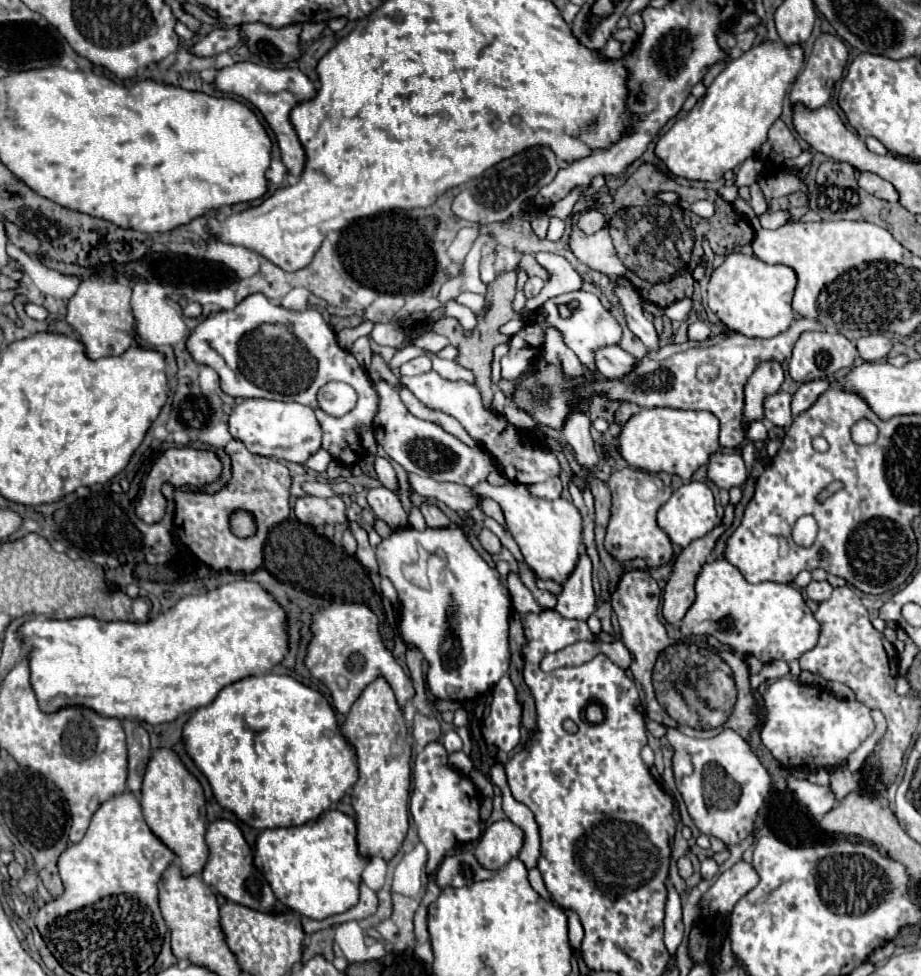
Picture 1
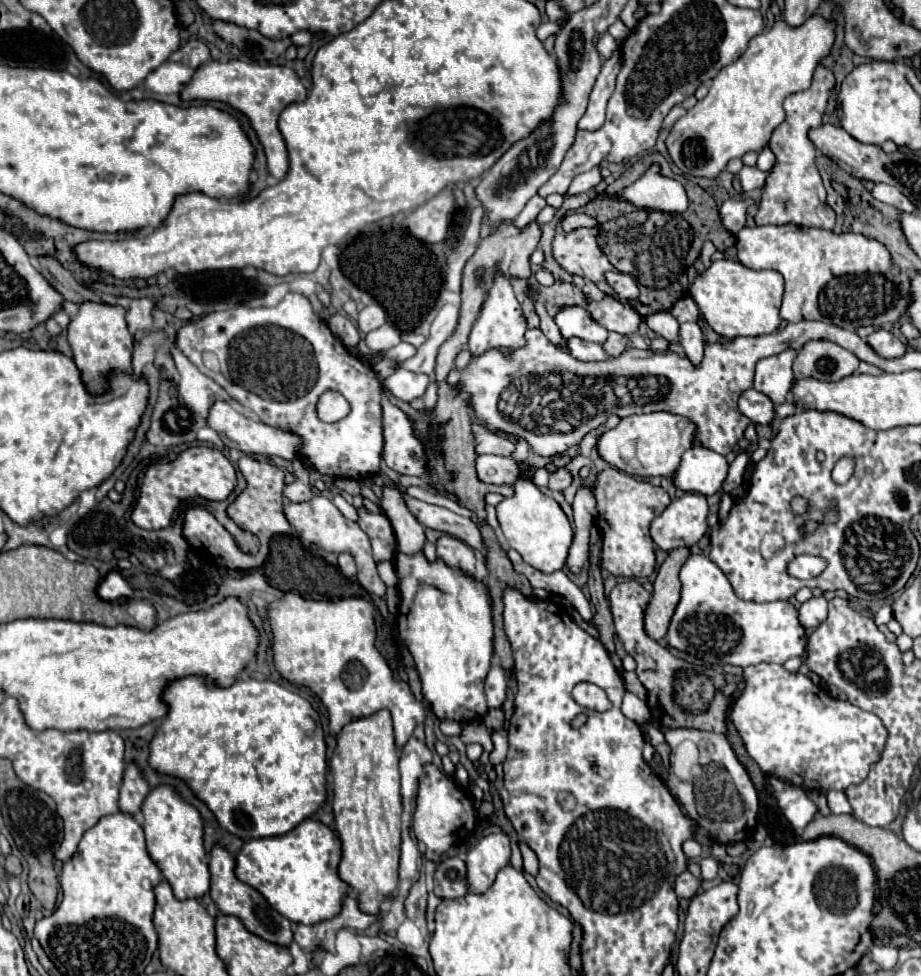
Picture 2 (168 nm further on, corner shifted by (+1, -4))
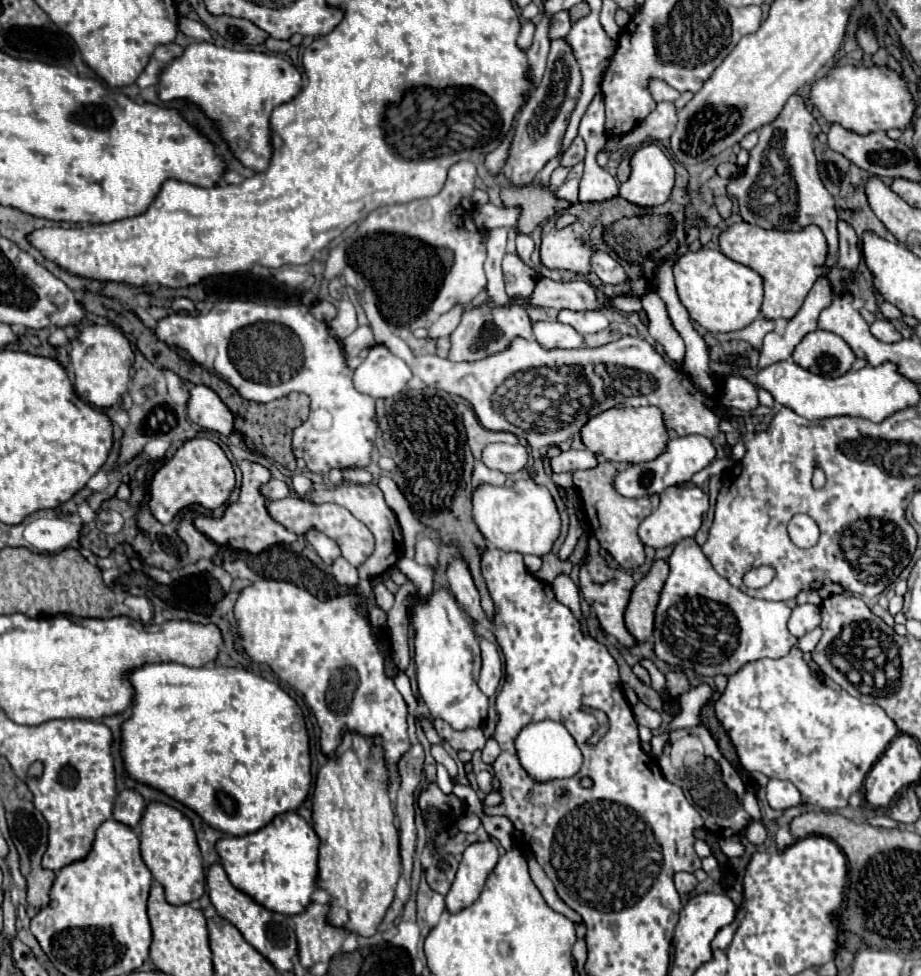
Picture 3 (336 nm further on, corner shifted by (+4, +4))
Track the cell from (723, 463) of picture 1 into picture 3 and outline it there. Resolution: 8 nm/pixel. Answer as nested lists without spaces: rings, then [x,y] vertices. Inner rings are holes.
[[[683,436],[683,438],[671,438],[667,442],[667,450],[649,462],[631,464],[625,470],[619,470],[613,478],[613,488],[627,498],[645,498],[651,494],[661,494],[665,488],[675,484],[685,484],[691,480],[691,476],[705,466],[709,466],[715,460],[715,448],[709,438],[705,436]]]

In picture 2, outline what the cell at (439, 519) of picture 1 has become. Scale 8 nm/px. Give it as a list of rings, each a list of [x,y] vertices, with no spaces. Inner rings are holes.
[[[442,534],[436,542],[436,552],[438,556],[448,564],[448,566],[454,566],[454,568],[460,568],[468,574],[474,574],[474,552],[472,548],[468,548],[468,544],[464,544],[462,540],[450,536],[450,534]]]

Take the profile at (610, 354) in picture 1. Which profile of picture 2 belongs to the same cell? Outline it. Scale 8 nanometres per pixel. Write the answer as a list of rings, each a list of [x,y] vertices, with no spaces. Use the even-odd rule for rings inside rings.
[[[572,338],[572,340],[568,340],[568,348],[570,348],[570,354],[576,360],[582,360],[582,362],[608,360],[608,354],[604,352],[604,348],[600,344],[594,344],[594,342],[586,342],[586,340],[580,340],[580,338]]]

